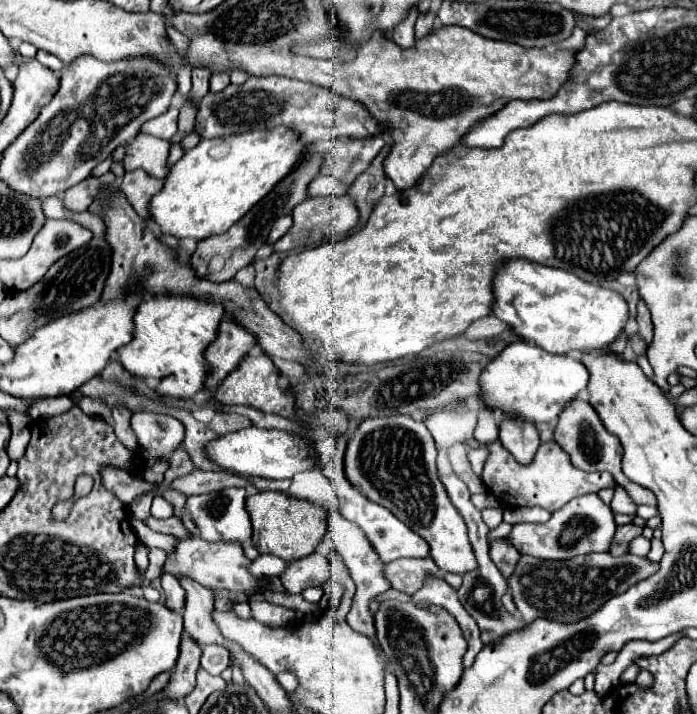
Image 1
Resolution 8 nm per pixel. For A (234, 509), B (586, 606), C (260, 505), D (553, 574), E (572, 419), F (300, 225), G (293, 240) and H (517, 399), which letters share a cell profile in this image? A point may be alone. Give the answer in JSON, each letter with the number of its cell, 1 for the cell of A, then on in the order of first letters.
{"A":1,"B":2,"C":3,"D":2,"E":4,"F":5,"G":5,"H":6}

